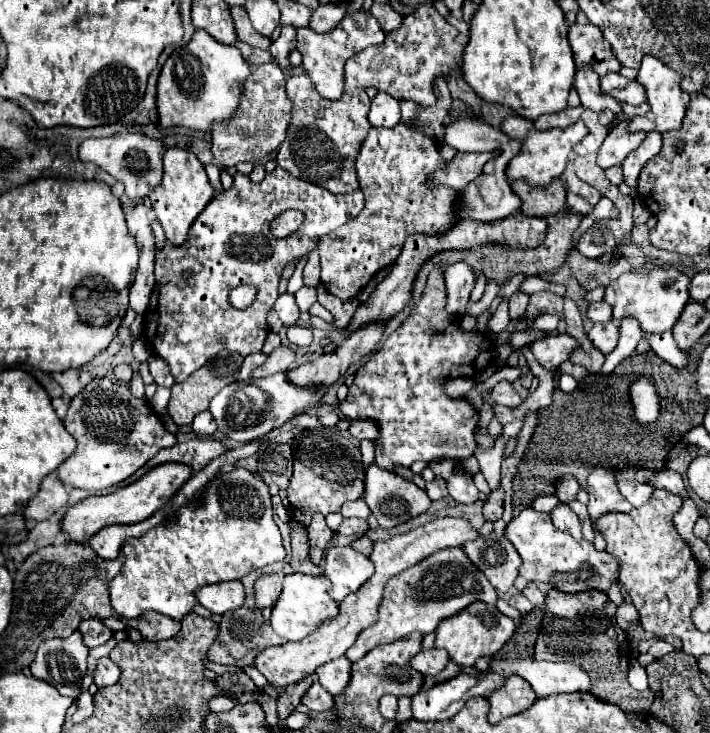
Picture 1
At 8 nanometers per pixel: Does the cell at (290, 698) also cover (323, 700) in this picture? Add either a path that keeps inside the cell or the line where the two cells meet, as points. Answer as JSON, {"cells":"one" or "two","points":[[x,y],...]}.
{"cells":"two","points":[[301,703],[304,694],[306,694],[306,692],[310,689],[310,686],[313,684],[313,681],[315,679]]}

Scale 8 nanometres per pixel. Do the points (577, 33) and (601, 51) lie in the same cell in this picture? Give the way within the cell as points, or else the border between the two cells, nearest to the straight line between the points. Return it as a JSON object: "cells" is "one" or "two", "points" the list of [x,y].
{"cells":"one","points":[[580,28]]}

